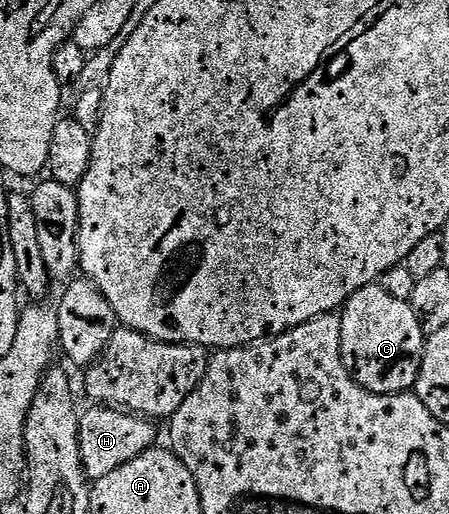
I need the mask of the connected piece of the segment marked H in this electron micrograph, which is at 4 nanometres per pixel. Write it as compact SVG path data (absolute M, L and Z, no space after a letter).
M89 406L80 413L81 429L79 430L79 446L81 447L81 465L85 467L85 475L90 481L111 474L119 466L139 458L148 448L158 443L154 421L126 412L120 408L108 406Z

